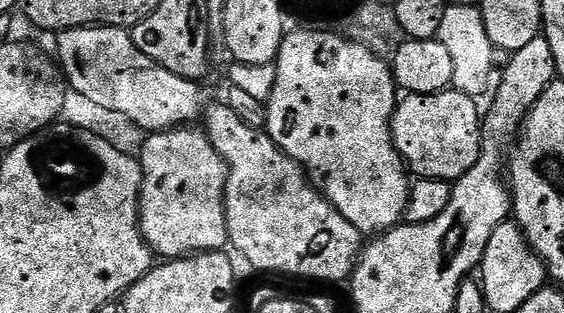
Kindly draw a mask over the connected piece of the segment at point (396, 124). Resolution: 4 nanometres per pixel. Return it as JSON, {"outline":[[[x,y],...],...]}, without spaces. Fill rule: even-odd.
{"outline":[[[446,90],[422,96],[406,95],[398,99],[397,109],[393,111],[393,141],[414,177],[426,180],[447,180],[456,182],[475,162],[481,153],[482,109],[477,109],[478,101],[472,96]]]}

